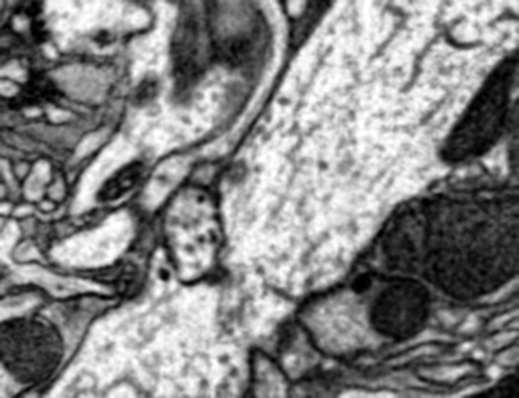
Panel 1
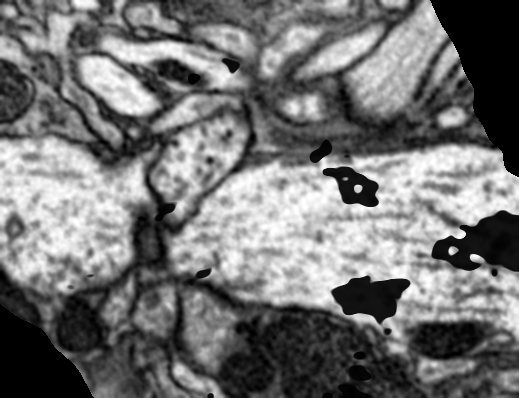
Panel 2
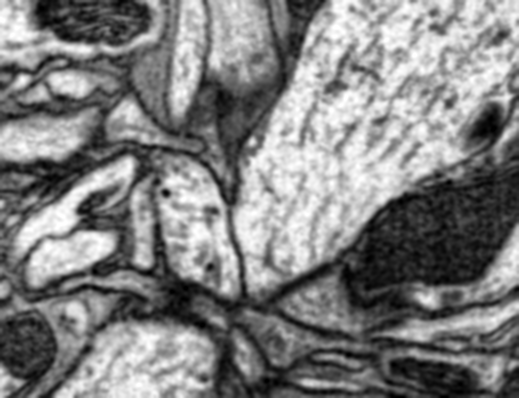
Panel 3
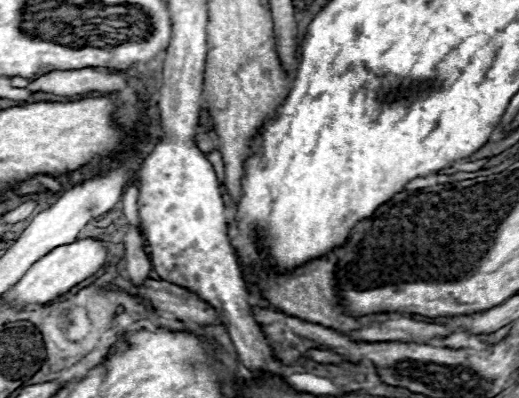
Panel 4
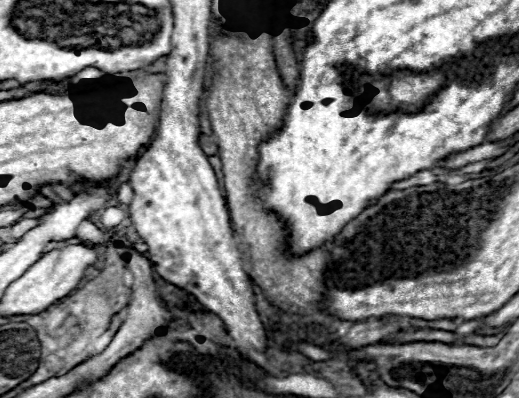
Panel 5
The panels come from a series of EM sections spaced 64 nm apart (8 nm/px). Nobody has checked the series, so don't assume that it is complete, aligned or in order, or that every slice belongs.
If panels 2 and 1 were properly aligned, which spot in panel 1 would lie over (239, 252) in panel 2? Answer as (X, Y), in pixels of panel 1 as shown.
(292, 245)

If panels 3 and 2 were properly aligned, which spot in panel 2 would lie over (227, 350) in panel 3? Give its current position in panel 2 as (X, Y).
(124, 264)

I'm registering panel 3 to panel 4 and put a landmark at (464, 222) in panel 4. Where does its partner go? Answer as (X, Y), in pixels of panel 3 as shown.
(467, 217)

